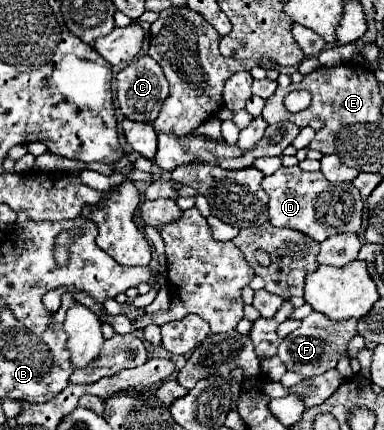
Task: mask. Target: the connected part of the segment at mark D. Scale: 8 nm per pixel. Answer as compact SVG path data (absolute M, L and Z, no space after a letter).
M293 166L265 176L261 186L269 194L269 218L277 228L295 228L317 242L361 228L363 200L351 182L331 184L321 172L303 172L299 166Z

